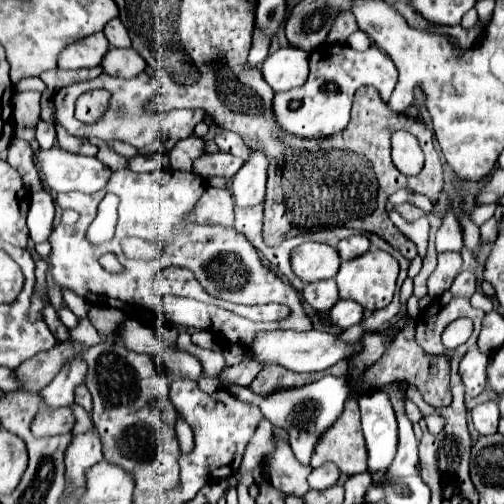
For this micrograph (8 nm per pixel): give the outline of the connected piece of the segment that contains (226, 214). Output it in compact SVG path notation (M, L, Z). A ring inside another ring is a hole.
M207 186L205 194L199 198L195 210L189 214L191 222L207 222L207 224L233 224L233 196L231 190Z

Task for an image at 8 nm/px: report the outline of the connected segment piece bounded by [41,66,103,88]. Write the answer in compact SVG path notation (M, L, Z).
M97 66L97 68L91 68L91 70L49 70L45 72L41 78L47 82L49 88L63 88L63 86L69 86L69 84L75 84L75 82L85 82L85 80L91 80L95 76L99 76L103 70Z

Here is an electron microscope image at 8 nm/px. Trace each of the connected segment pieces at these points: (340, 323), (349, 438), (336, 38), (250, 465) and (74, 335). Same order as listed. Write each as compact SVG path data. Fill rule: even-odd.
M339 300L331 310L329 310L329 320L333 326L345 330L349 326L355 326L363 320L363 308L353 302L353 300Z
M347 400L339 420L321 436L315 448L313 468L325 462L333 462L345 476L367 470L365 438L359 422L359 406L355 400Z
M343 12L343 14L337 16L337 20L335 20L335 24L333 24L333 28L331 28L329 36L327 36L327 42L341 42L341 44L345 44L347 36L357 32L357 30L359 28L357 28L357 20L353 18L353 14L351 12Z
M259 424L253 438L249 440L249 446L245 448L245 454L243 454L243 462L241 462L241 482L237 486L239 492L243 490L249 490L249 486L255 482L253 480L253 470L259 466L259 462L273 450L273 426L271 424Z
M85 318L81 320L73 330L69 330L69 336L67 336L67 342L77 342L77 344L85 344L83 340L89 340L89 344L99 344L99 334L97 330L91 326L91 322Z

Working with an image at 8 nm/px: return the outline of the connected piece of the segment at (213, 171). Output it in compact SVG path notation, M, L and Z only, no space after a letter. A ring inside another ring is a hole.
M215 152L215 154L207 154L205 156L205 170L195 170L199 176L203 178L211 178L211 176L221 176L221 178L233 178L237 174L237 170L243 166L245 160L227 154L227 152Z

